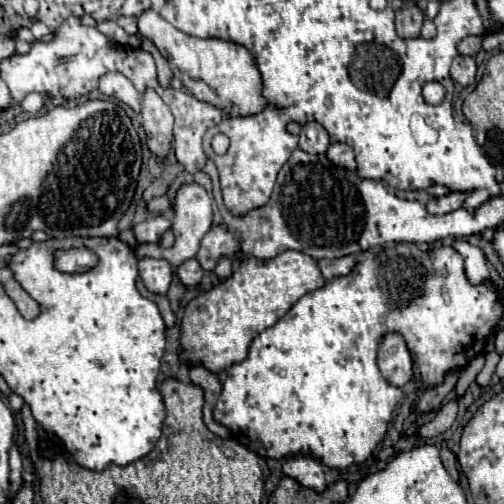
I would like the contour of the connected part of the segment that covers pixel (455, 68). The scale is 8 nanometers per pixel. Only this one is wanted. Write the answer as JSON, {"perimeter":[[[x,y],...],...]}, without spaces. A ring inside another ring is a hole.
{"perimeter":[[[457,55],[453,65],[451,65],[451,79],[455,83],[461,85],[469,85],[475,81],[475,73],[477,73],[477,63],[475,57],[467,57],[467,55]]]}

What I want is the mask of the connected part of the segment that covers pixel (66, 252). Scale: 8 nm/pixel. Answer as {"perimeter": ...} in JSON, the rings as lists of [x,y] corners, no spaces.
{"perimeter":[[[75,247],[75,249],[61,249],[55,251],[55,269],[63,273],[85,273],[93,269],[99,261],[99,257],[89,247]]]}

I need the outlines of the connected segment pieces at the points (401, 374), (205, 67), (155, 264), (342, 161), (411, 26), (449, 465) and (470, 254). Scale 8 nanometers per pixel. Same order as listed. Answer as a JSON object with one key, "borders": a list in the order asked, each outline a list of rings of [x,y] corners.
{"borders":[[[[385,333],[379,345],[377,363],[383,377],[397,387],[403,387],[413,377],[413,359],[399,333]]],[[[153,9],[137,15],[137,29],[141,37],[151,39],[157,45],[161,55],[169,61],[173,75],[179,77],[197,99],[217,105],[231,117],[255,115],[267,107],[267,101],[261,97],[261,75],[257,71],[255,59],[245,47],[221,39],[189,37],[167,23]]],[[[141,257],[137,261],[137,267],[139,267],[139,277],[141,277],[143,285],[151,293],[161,293],[161,295],[167,293],[169,283],[171,283],[171,275],[173,275],[173,269],[167,261]]],[[[331,143],[329,149],[327,149],[327,157],[329,157],[329,161],[333,161],[339,167],[355,171],[355,157],[353,157],[353,149],[349,145]]],[[[417,5],[413,7],[403,7],[399,13],[395,13],[395,29],[397,35],[403,39],[413,39],[419,37],[421,25],[425,21],[425,11],[419,9]]],[[[441,447],[441,461],[443,461],[443,467],[447,469],[447,473],[449,473],[453,479],[459,479],[457,459],[455,459],[455,455],[453,455],[447,447]]],[[[455,241],[453,247],[463,255],[465,259],[465,275],[471,285],[481,285],[485,281],[491,281],[491,273],[487,269],[485,255],[479,247],[469,245],[467,241]]]]}

